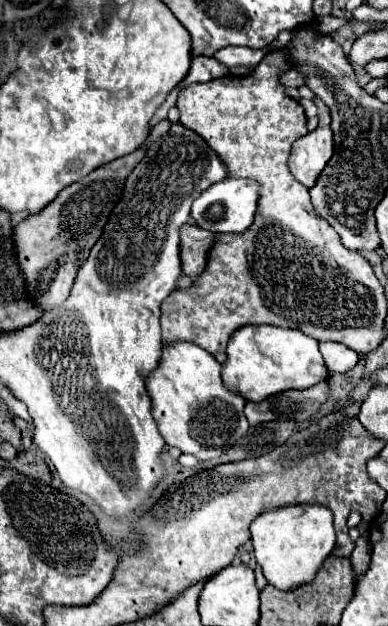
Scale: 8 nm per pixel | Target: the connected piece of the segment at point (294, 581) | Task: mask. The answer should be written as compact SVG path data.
M293 504L265 510L251 524L251 542L267 582L279 590L291 590L311 582L323 560L335 548L333 512L321 504Z

